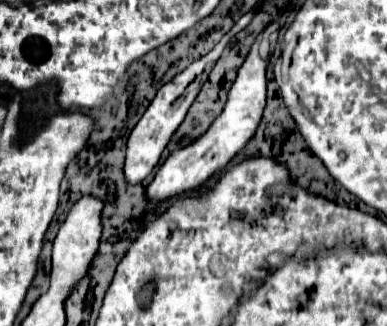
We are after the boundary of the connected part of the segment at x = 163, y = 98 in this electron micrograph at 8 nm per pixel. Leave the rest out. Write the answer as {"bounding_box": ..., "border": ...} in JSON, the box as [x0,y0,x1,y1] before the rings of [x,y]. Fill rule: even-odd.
{"bounding_box":[124,43,226,185],"border":[[[220,43],[218,47],[214,47],[208,55],[200,57],[198,61],[194,61],[190,67],[186,67],[182,73],[178,73],[172,81],[168,81],[166,85],[162,85],[154,97],[154,101],[148,105],[146,113],[142,115],[142,119],[138,121],[138,125],[132,129],[128,143],[126,143],[126,161],[124,161],[124,177],[128,185],[134,183],[142,183],[152,169],[158,165],[162,151],[166,149],[172,133],[178,129],[178,125],[184,121],[188,107],[192,105],[192,101],[196,99],[202,83],[208,79],[210,69],[214,67],[214,63],[218,61],[222,47],[226,43]]]}

